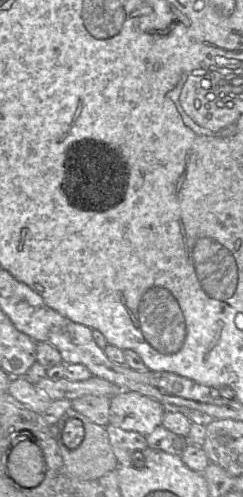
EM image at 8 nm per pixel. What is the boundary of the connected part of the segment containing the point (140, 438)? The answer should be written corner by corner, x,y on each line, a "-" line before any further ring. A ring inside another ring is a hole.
110,423
105,428
118,465
130,466
132,454
148,448
146,436
139,432
123,430

